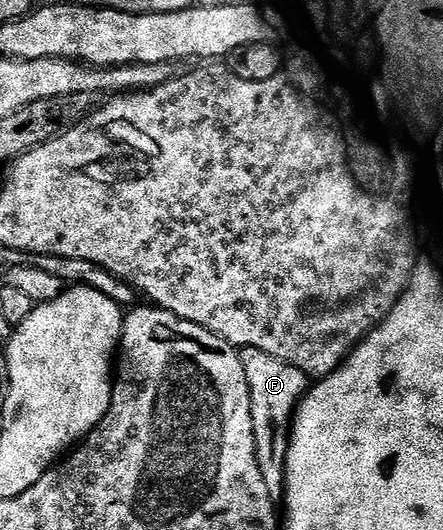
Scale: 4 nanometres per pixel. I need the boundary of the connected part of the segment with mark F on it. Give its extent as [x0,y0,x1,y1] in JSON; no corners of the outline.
[239,349,310,499]

